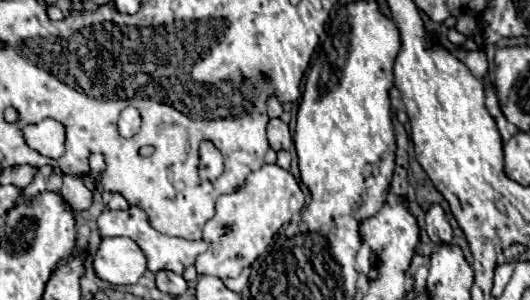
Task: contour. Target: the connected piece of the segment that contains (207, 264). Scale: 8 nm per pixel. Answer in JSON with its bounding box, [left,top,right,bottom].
[196,165,304,279]

